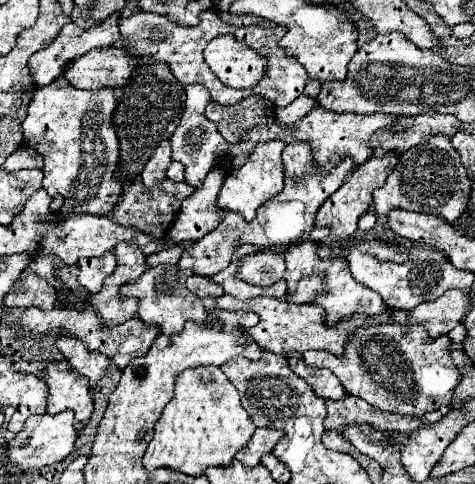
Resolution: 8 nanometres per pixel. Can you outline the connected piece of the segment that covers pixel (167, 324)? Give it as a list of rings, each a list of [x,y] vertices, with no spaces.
[[[158,265],[158,267],[148,267],[140,279],[136,281],[128,281],[124,283],[124,287],[120,287],[120,293],[124,297],[136,297],[140,301],[140,309],[138,309],[138,317],[148,323],[148,325],[158,325],[162,333],[172,335],[172,333],[180,333],[184,323],[188,319],[196,321],[196,323],[204,323],[208,313],[202,307],[202,301],[190,293],[186,289],[186,279],[192,275],[190,269],[180,269],[178,265]]]

